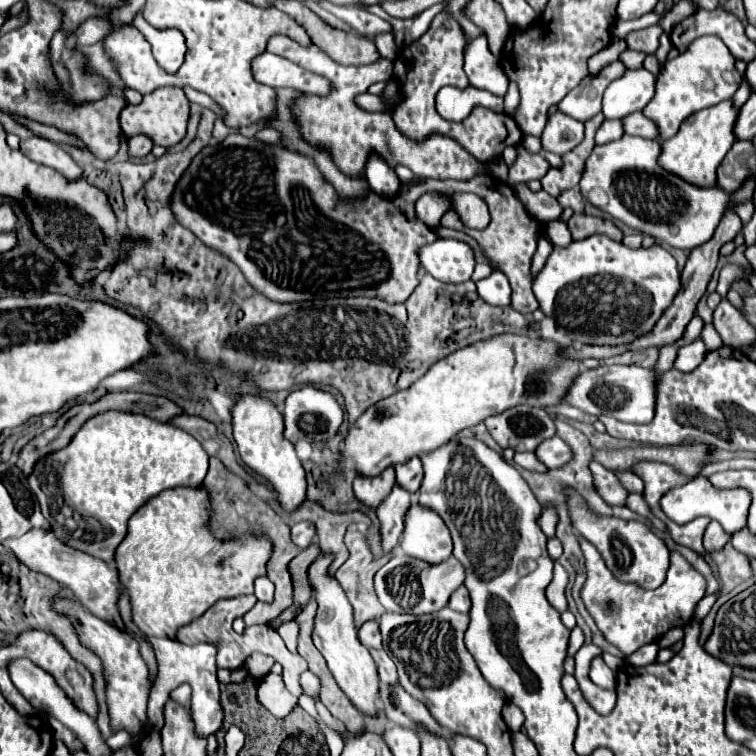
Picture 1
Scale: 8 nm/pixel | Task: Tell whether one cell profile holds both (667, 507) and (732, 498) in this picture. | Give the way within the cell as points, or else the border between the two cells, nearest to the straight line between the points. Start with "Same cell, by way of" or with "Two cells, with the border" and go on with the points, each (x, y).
Same cell, by way of (700, 506)

